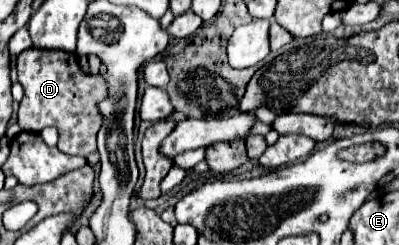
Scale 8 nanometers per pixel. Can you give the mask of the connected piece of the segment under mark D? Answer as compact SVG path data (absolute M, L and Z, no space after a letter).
M29 48L17 56L17 72L19 82L25 88L25 96L19 104L19 126L27 132L41 132L45 126L55 126L59 130L57 148L69 156L89 156L97 150L95 138L103 124L103 116L99 116L99 102L107 98L107 84L101 76L91 76L79 68L79 60L73 52L63 50L41 50Z

